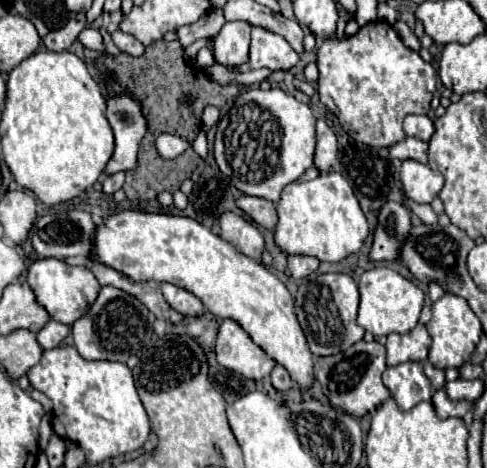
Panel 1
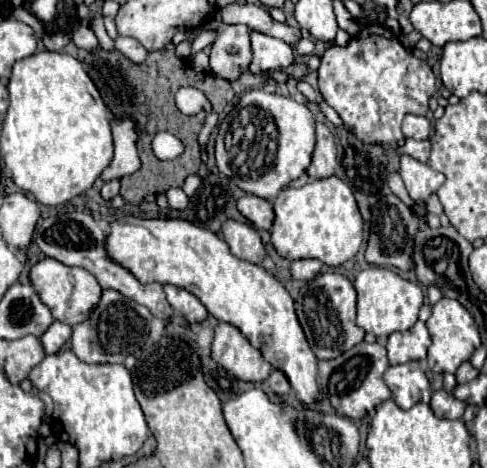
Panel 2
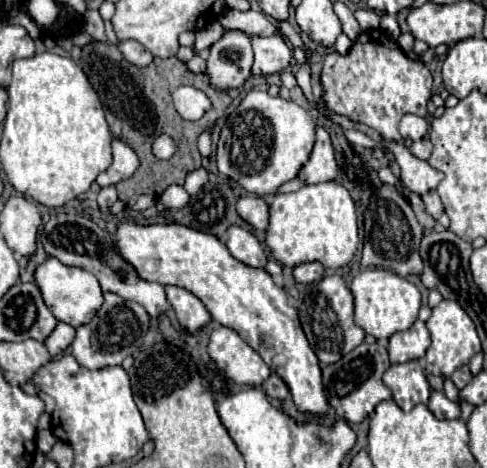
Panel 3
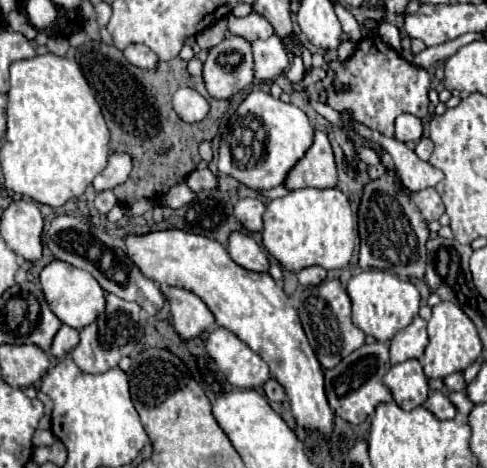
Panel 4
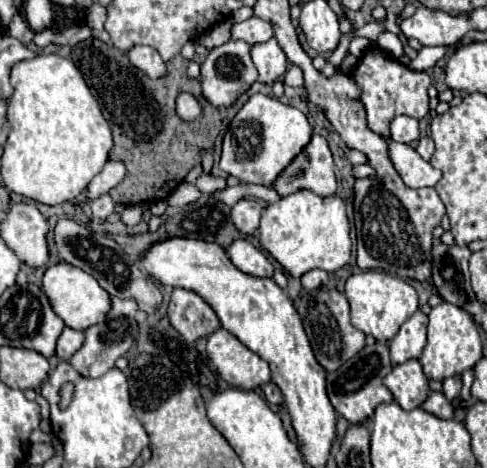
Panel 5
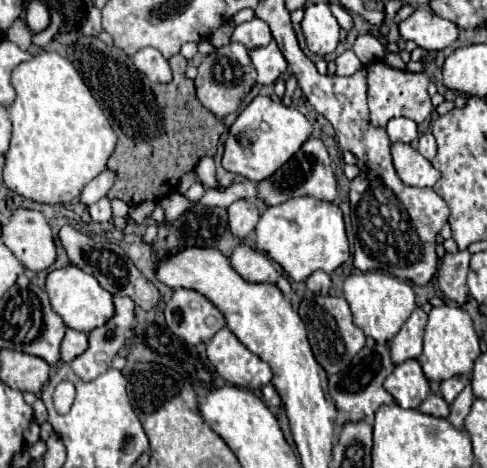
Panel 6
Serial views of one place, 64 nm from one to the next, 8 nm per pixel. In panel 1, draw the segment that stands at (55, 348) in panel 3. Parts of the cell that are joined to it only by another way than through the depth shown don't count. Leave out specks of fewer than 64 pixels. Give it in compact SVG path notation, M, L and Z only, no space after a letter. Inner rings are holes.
M48 320L48 324L44 324L44 328L36 334L36 338L38 338L38 344L44 348L44 350L48 350L48 348L56 348L62 340L64 340L64 336L68 334L68 326L66 324L60 324L60 322L56 322L56 320Z

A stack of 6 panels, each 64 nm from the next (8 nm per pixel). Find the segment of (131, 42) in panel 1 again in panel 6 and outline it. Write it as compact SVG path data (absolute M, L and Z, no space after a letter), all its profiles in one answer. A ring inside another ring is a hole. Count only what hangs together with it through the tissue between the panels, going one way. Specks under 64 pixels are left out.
M142 48L132 56L134 66L144 72L152 82L170 82L172 72L168 66L168 60L156 50L156 48Z

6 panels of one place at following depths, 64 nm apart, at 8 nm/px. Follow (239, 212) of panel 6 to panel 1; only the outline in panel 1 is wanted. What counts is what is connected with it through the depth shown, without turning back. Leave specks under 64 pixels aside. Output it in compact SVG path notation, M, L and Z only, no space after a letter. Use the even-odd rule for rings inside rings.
M240 196L236 200L238 208L242 208L256 224L274 230L278 224L278 212L276 212L276 204L264 198L256 198L256 196Z

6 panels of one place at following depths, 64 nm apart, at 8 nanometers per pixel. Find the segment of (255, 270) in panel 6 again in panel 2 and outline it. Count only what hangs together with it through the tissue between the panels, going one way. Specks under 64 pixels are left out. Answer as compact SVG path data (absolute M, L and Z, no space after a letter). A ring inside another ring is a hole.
M230 218L222 226L222 236L228 242L234 256L248 260L252 264L262 262L266 250L262 246L262 240L260 240L256 228L252 228L250 224L244 224L244 222Z

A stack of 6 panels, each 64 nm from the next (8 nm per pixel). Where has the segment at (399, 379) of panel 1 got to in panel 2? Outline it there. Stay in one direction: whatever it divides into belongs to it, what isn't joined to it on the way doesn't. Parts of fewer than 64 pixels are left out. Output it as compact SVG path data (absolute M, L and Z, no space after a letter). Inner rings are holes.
M406 362L390 366L384 372L384 384L392 392L392 400L408 410L418 402L430 402L432 388L418 362Z

